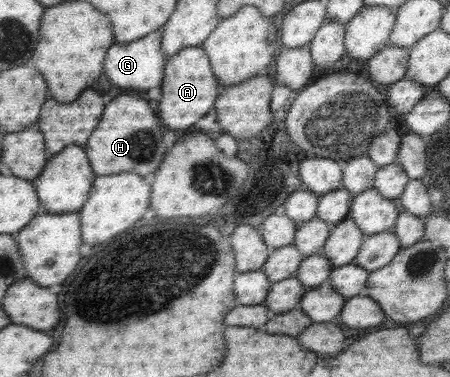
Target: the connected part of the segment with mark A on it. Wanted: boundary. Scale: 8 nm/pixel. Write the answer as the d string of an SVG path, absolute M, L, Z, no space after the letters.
M196 46L185 48L172 56L167 56L164 77L161 85L162 99L158 113L166 127L170 129L188 129L208 111L214 109L219 92L224 88L213 74L206 53Z

